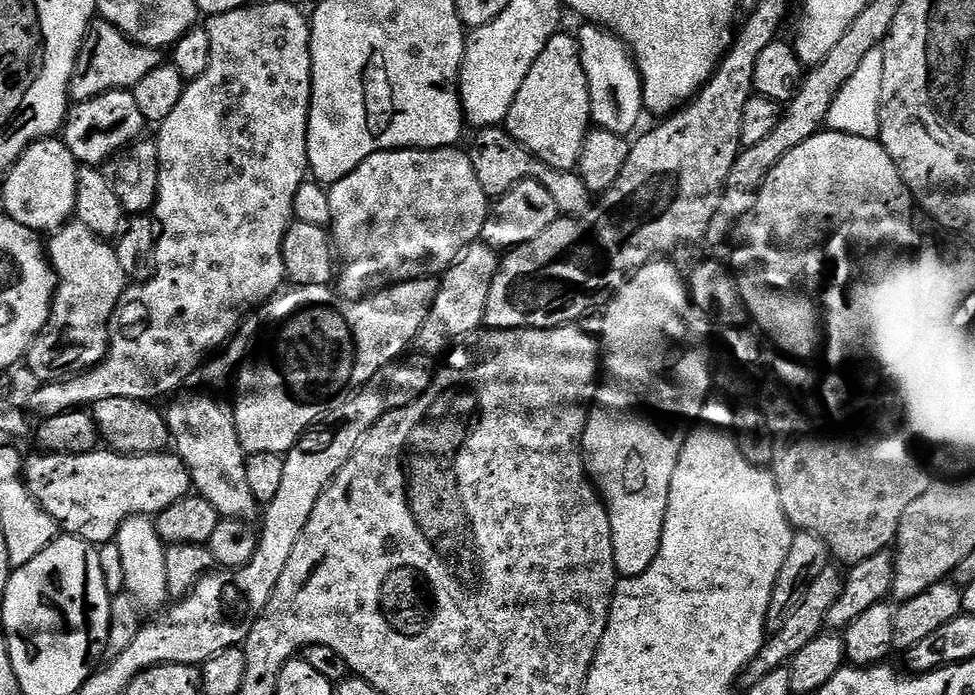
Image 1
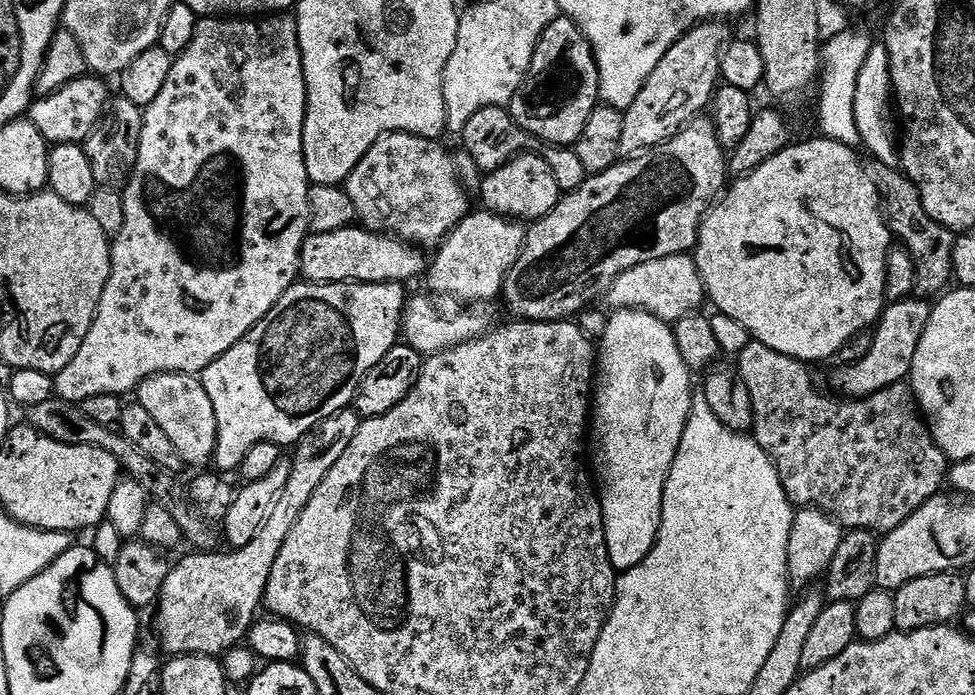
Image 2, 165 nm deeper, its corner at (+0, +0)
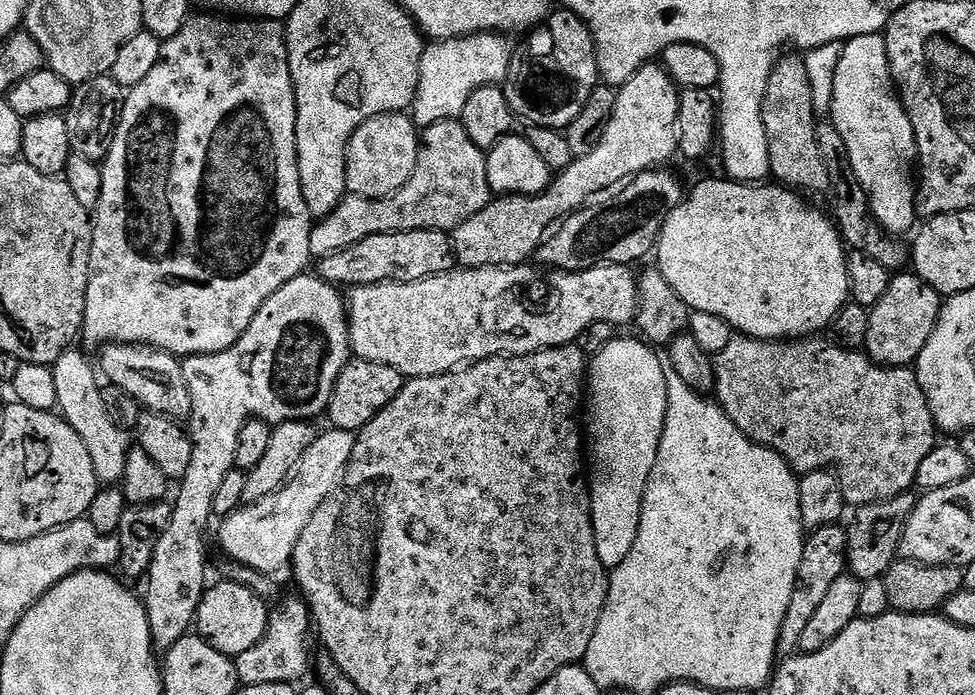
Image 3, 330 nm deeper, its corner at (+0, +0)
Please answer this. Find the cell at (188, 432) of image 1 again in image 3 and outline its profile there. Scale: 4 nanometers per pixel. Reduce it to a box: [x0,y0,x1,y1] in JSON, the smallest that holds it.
[98,344,192,421]

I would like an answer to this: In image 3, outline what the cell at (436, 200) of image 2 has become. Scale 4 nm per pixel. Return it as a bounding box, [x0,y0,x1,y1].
[346,112,422,200]

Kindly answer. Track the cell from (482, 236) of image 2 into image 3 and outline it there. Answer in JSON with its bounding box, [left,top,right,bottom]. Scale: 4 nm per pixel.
[451,62,681,268]

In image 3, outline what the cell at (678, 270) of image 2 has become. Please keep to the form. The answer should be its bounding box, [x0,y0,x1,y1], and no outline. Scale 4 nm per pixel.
[346,262,638,378]

